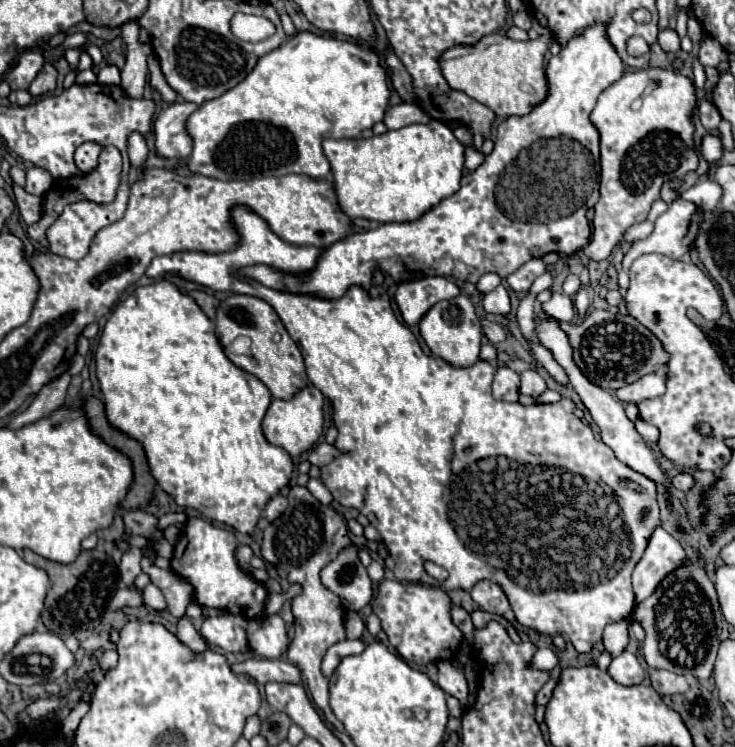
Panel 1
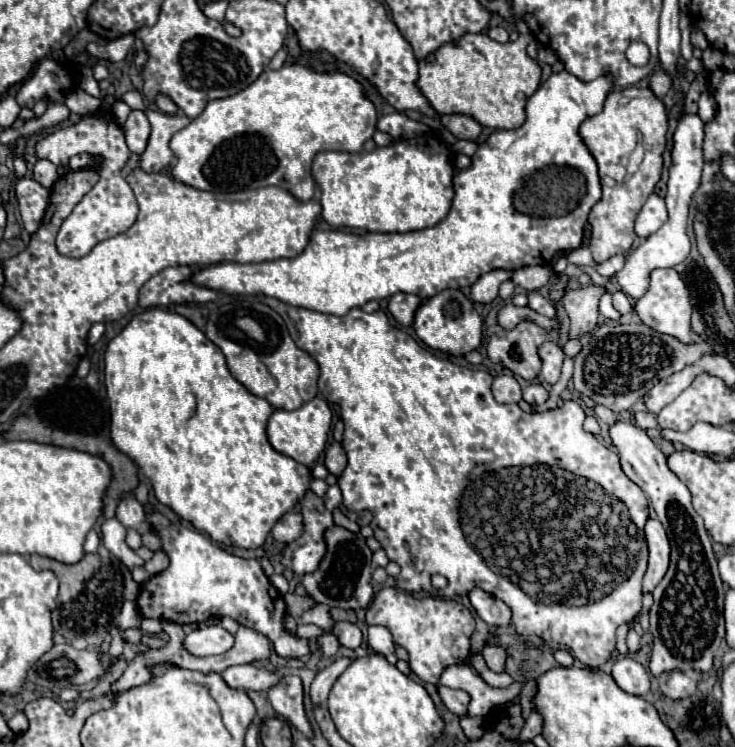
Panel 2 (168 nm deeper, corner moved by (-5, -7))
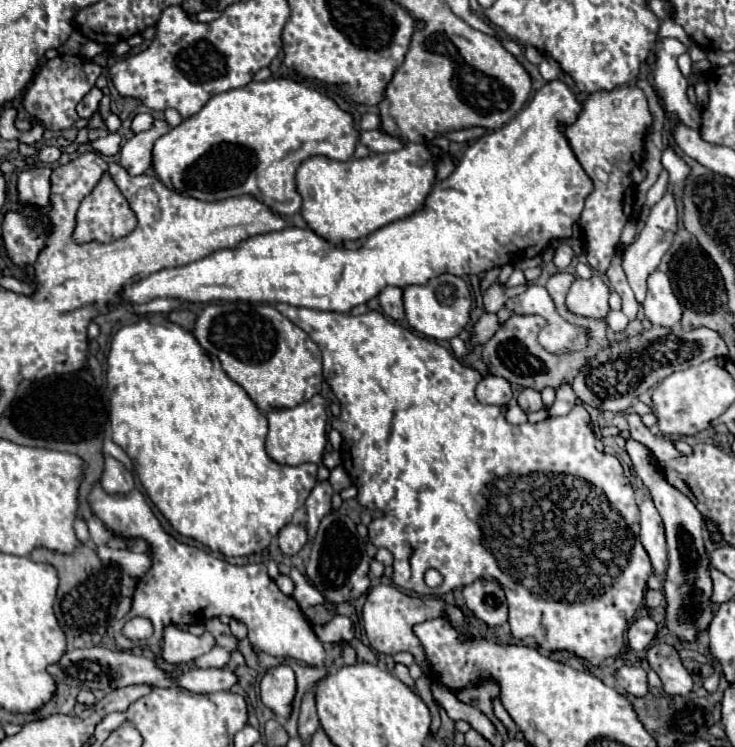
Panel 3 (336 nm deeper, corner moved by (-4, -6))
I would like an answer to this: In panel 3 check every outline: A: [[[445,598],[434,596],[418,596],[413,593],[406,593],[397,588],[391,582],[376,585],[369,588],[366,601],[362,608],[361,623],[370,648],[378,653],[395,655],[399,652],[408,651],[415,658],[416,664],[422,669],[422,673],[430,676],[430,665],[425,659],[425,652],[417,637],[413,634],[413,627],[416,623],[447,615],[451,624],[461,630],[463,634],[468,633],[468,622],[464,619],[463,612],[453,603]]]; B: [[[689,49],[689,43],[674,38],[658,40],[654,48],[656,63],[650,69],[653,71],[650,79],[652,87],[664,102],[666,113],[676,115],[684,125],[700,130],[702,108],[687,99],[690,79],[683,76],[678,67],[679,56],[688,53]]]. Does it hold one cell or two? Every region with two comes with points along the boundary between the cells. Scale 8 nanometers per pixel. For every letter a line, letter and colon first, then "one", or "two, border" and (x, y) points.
A: one
B: one

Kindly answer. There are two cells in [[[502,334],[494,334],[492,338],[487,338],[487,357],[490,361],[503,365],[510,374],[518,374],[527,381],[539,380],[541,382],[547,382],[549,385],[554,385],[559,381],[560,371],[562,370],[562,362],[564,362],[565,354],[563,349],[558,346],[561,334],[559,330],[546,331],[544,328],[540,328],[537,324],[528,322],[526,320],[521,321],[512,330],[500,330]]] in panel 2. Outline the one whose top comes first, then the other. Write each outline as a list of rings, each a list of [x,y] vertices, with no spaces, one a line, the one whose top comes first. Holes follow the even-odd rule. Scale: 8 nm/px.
[[[526,320],[521,321],[512,330],[500,330],[502,334],[494,334],[492,338],[487,338],[487,357],[490,361],[503,365],[510,374],[518,374],[527,381],[538,380],[541,361],[538,355],[539,346],[543,342],[559,342],[561,334],[559,330],[546,331],[544,328],[540,328],[537,324],[528,322]]]
[[[546,341],[539,346],[538,355],[541,361],[541,370],[538,380],[554,385],[559,381],[562,362],[565,354],[556,342]]]

